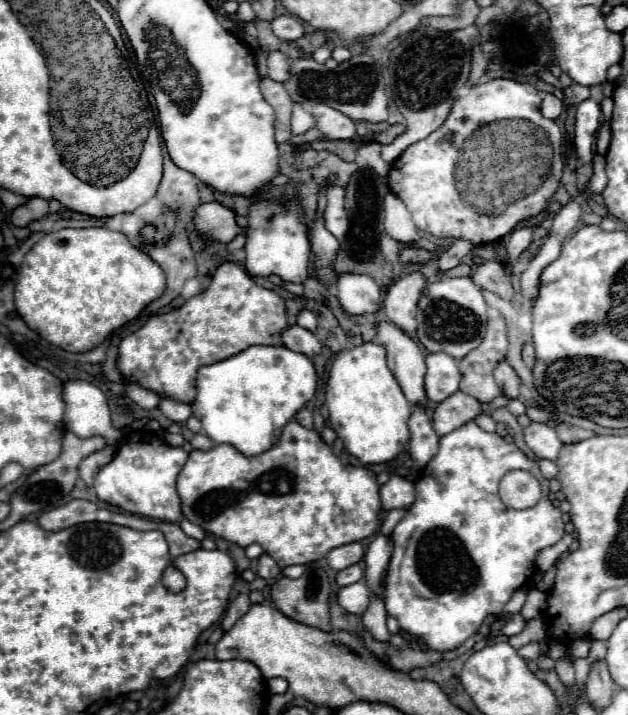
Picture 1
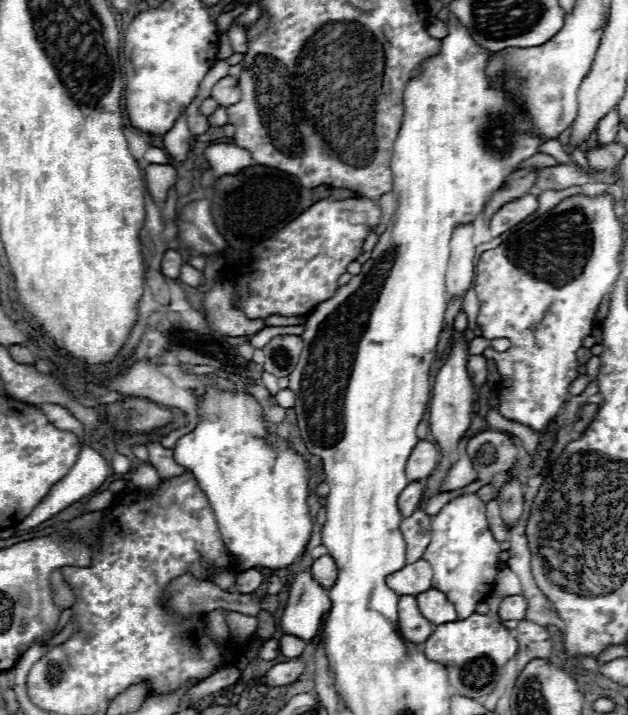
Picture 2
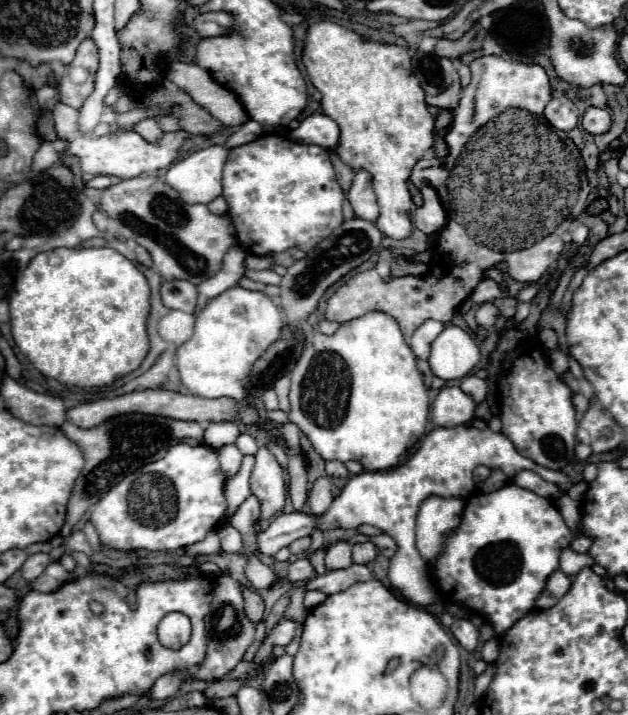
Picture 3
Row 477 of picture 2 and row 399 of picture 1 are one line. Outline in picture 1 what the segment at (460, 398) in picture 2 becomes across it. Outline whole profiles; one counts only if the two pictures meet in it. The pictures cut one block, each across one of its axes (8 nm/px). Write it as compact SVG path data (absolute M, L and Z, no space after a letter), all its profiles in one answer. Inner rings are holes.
M428 354L426 356L426 396L432 402L444 402L458 390L460 370L458 362L448 354Z

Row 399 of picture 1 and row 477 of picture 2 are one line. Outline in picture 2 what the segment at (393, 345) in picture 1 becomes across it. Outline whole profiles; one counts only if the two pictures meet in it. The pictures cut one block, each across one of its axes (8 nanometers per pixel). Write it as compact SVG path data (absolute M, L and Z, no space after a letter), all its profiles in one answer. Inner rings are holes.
M422 440L416 444L416 448L412 450L408 462L406 462L406 478L408 482L418 482L418 480L426 480L434 466L438 464L438 448L428 442L428 440Z

